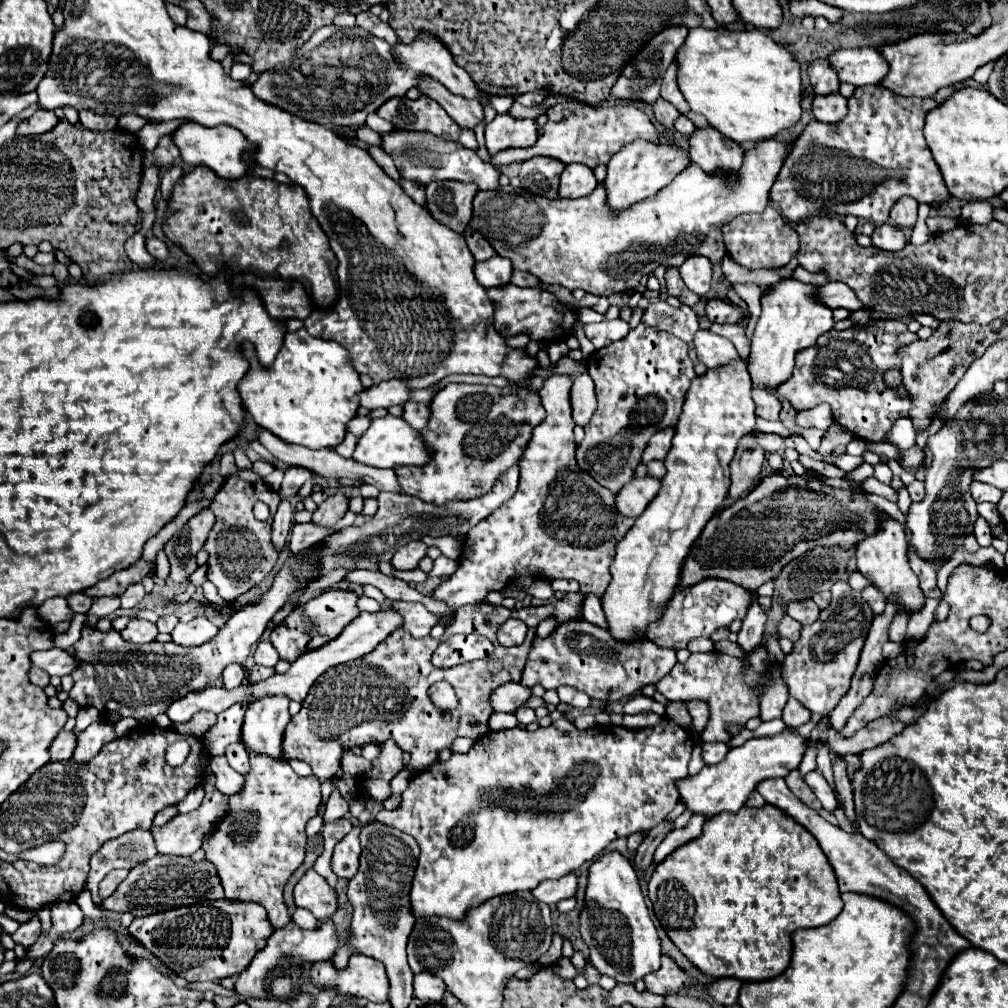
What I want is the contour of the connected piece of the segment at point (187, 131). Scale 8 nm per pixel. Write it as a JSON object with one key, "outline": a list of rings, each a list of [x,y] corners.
{"outline":[[[186,122],[170,134],[170,140],[180,150],[180,158],[184,164],[208,166],[220,178],[228,178],[228,180],[236,180],[236,178],[246,176],[248,168],[246,168],[246,164],[242,164],[242,152],[254,150],[254,144],[246,144],[244,136],[236,128],[230,128],[226,124],[222,124],[218,128],[202,128],[200,124],[188,124]]]}

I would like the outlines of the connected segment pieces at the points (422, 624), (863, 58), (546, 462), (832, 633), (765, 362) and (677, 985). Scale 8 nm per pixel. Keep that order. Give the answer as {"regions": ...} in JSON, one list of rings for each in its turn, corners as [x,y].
{"regions":[[[[392,602],[394,610],[402,616],[402,630],[412,634],[414,638],[428,636],[430,630],[440,622],[438,614],[432,614],[422,602]]],[[[874,48],[834,50],[828,62],[836,70],[838,80],[852,86],[878,84],[878,80],[886,76],[886,60],[882,60]]],[[[550,376],[544,380],[538,394],[548,416],[534,428],[530,446],[518,462],[520,484],[516,494],[466,534],[462,548],[468,548],[468,552],[462,554],[458,570],[430,594],[430,598],[444,602],[450,612],[466,604],[480,604],[488,592],[504,590],[506,584],[522,576],[576,580],[584,594],[594,592],[602,596],[606,590],[614,546],[632,528],[634,520],[618,514],[614,494],[576,464],[570,386],[570,376]]],[[[844,580],[834,582],[832,600],[828,608],[820,610],[814,624],[804,626],[800,638],[794,642],[790,654],[786,654],[780,674],[788,686],[788,696],[796,698],[810,712],[832,712],[842,694],[850,688],[850,676],[858,664],[858,656],[866,634],[870,630],[874,612],[868,602]]],[[[782,278],[762,296],[762,314],[754,330],[750,348],[750,376],[754,386],[778,386],[792,376],[794,354],[802,348],[814,346],[818,336],[832,330],[832,310],[818,300],[820,286],[804,284],[796,278]]],[[[662,954],[662,966],[656,972],[646,974],[644,984],[648,992],[668,996],[680,992],[682,988],[694,988],[696,980],[690,974],[686,974],[670,956]]]]}

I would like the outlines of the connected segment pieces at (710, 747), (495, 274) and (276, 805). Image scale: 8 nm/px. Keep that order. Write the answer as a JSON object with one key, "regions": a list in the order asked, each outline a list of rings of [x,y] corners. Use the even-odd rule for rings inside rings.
{"regions":[[[[702,742],[702,758],[706,764],[718,764],[724,760],[724,756],[728,754],[730,746],[726,742],[712,742],[712,744],[706,744]]],[[[498,254],[492,256],[490,260],[474,266],[476,280],[480,284],[484,284],[486,288],[500,288],[500,286],[510,284],[512,272],[514,272],[514,268],[512,268],[510,260],[504,256],[498,256]]],[[[250,754],[250,772],[240,792],[228,796],[226,814],[202,842],[204,858],[214,864],[230,900],[252,900],[266,908],[272,928],[290,924],[282,890],[286,880],[304,860],[306,822],[320,806],[320,784],[316,776],[298,776],[288,762]]]]}

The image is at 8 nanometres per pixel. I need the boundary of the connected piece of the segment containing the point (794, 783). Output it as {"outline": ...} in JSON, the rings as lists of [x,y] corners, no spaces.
{"outline":[[[792,770],[784,780],[786,780],[788,788],[792,790],[792,794],[794,794],[798,800],[802,800],[808,808],[812,808],[812,810],[820,810],[820,808],[822,808],[822,806],[818,804],[818,798],[816,798],[814,792],[806,786],[806,782],[804,782],[804,778],[800,776],[798,770]]]}

